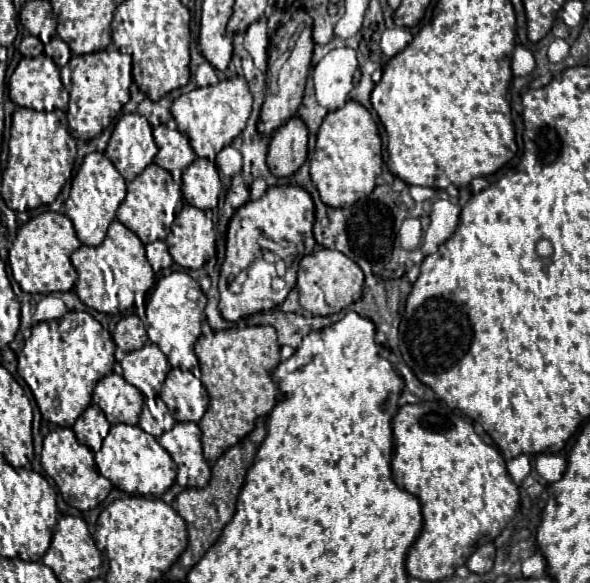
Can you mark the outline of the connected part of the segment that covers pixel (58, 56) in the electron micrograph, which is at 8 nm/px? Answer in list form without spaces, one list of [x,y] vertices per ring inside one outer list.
[[[57,37],[47,45],[45,53],[47,53],[47,55],[49,55],[57,65],[65,65],[65,63],[67,63],[67,59],[71,57],[69,47],[67,47],[61,39],[57,39]]]

